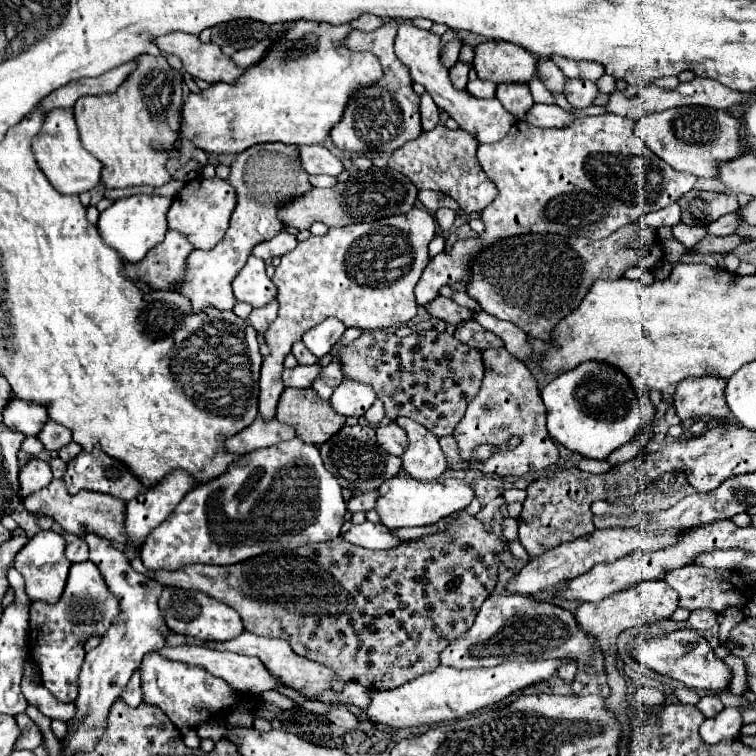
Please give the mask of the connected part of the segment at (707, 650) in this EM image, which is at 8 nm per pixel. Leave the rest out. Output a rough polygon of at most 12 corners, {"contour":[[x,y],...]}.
{"contour":[[694,630],[640,636],[630,652],[700,694],[720,694],[730,668]]}

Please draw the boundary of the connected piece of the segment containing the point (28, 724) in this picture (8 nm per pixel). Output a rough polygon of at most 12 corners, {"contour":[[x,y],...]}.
{"contour":[[18,714],[22,736],[16,750],[34,750],[42,744],[42,732],[28,714]]}

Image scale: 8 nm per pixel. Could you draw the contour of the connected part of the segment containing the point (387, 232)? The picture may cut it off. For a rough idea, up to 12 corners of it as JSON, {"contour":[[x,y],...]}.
{"contour":[[430,212],[328,228],[280,258],[260,416],[282,362],[330,316],[384,330],[416,316]]}

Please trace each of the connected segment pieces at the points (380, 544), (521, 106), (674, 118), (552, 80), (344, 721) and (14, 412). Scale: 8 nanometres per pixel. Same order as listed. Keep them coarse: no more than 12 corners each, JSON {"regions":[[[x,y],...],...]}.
{"regions":[[[352,526],[342,538],[356,546],[388,550],[400,544],[386,526]],[[498,84],[496,98],[516,120],[534,104],[526,84]],[[680,106],[636,124],[672,168],[716,178],[742,148],[726,110]],[[548,58],[538,62],[540,82],[556,96],[564,92],[566,76]],[[344,706],[332,708],[328,720],[348,728],[358,728],[358,718]],[[16,396],[4,412],[4,424],[24,436],[38,436],[46,408]]]}

